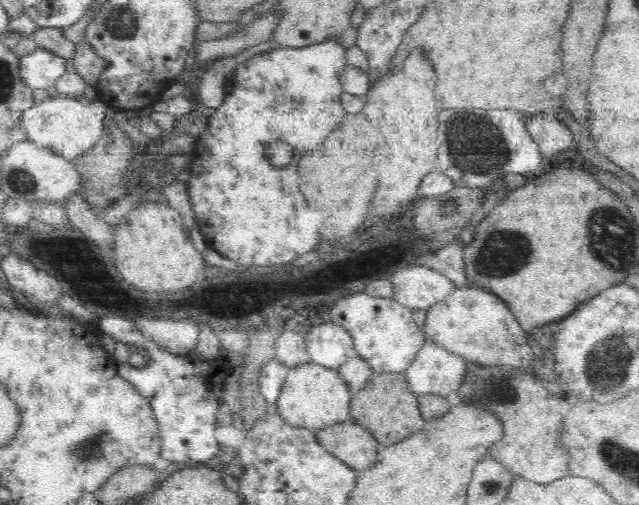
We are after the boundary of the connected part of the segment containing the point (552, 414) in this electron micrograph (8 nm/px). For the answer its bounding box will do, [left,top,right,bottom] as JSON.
[452,365,569,484]

